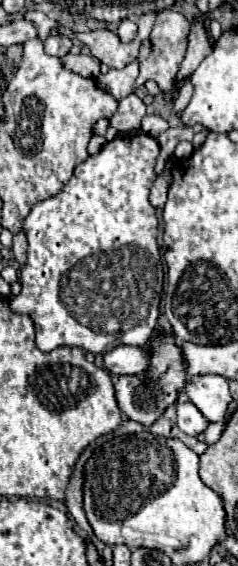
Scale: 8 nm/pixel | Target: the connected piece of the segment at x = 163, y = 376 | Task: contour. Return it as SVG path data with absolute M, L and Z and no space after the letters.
M158 330L152 340L148 342L146 350L156 350L156 354L150 354L148 370L136 376L118 376L114 380L116 388L116 400L122 410L122 414L134 422L140 422L144 426L150 426L156 422L168 406L176 402L176 394L180 394L186 386L186 362L182 356L182 348L176 342L176 336L164 330Z

